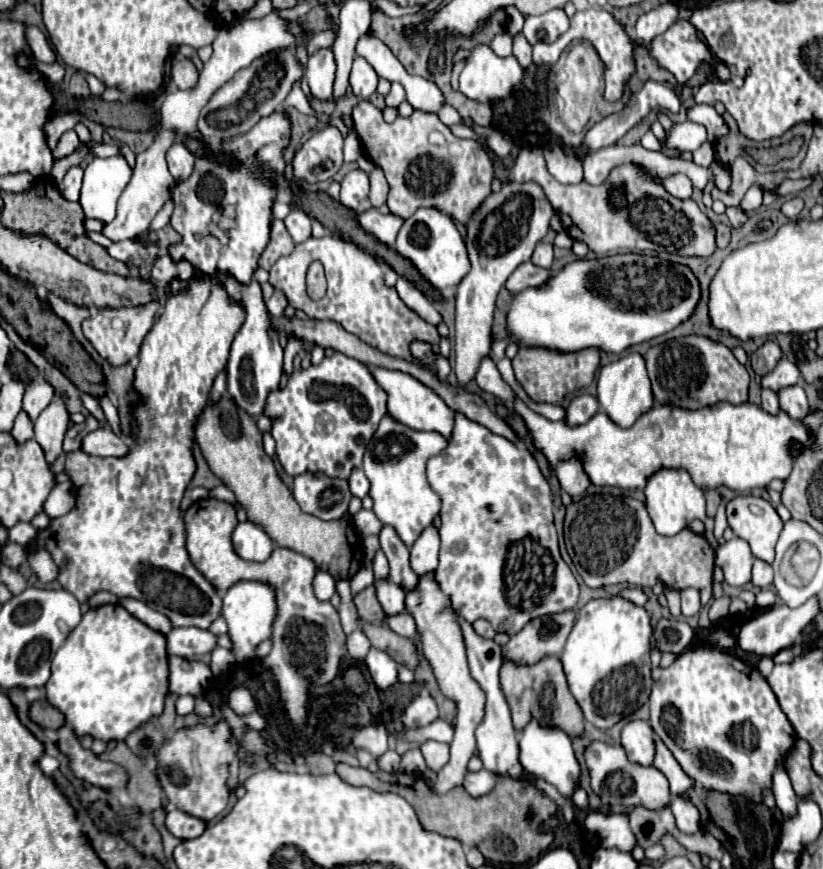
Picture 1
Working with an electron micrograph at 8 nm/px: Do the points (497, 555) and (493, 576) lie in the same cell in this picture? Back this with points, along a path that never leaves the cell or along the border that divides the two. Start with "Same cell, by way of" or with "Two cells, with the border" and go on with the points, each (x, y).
Same cell, by way of (493, 566)

